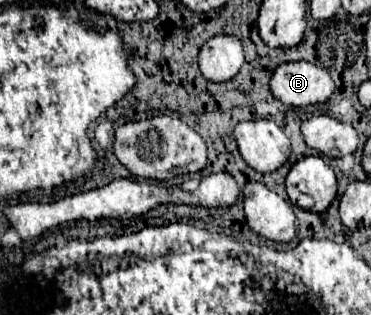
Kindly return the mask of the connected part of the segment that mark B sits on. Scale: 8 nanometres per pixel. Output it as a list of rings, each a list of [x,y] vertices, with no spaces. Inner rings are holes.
[[[284,62],[270,76],[270,92],[282,104],[310,106],[326,102],[334,92],[334,82],[324,68],[310,62]]]

